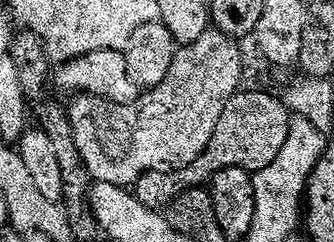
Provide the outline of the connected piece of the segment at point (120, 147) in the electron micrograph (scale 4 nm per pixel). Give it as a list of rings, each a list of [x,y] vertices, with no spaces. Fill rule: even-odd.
[[[204,32],[193,44],[177,51],[166,78],[149,94],[141,95],[130,105],[120,105],[120,116],[100,116],[100,112],[76,112],[76,127],[71,131],[76,155],[89,181],[96,186],[128,188],[147,172],[175,170],[192,164],[203,154],[214,134],[221,104],[233,88],[240,88],[241,45],[221,32]]]

